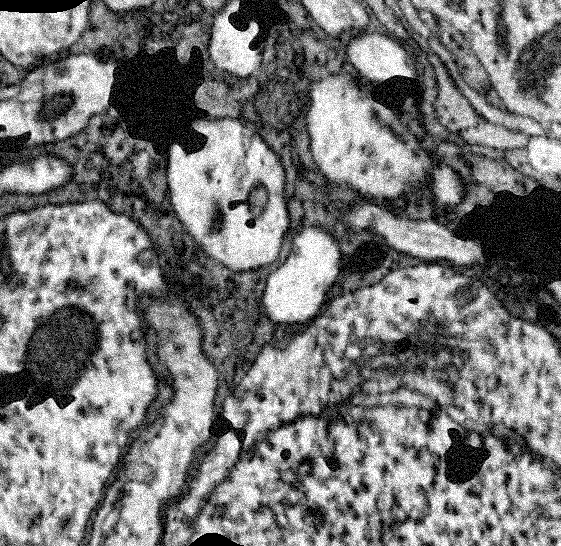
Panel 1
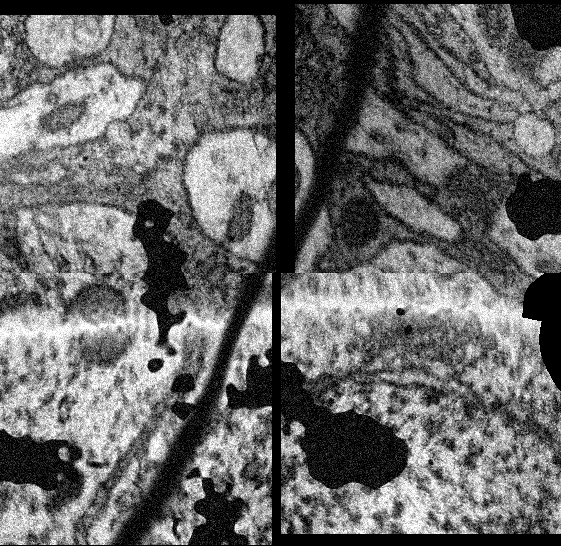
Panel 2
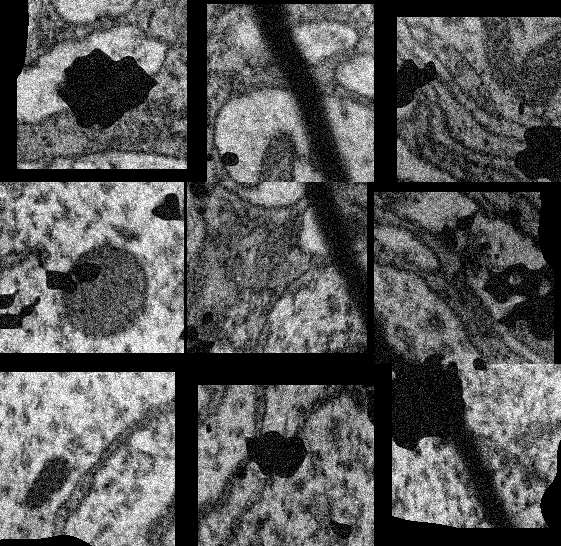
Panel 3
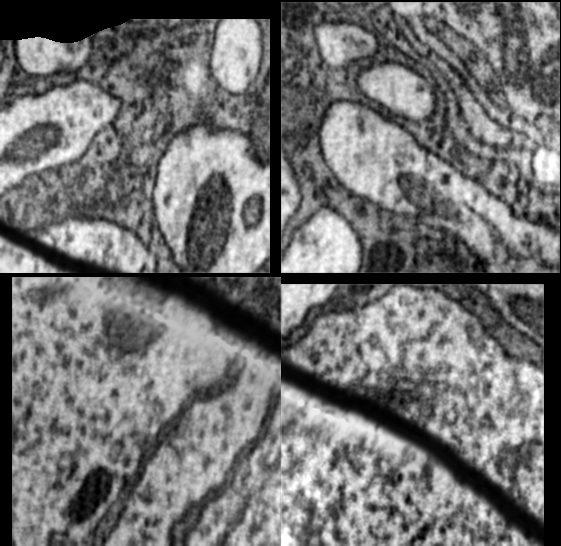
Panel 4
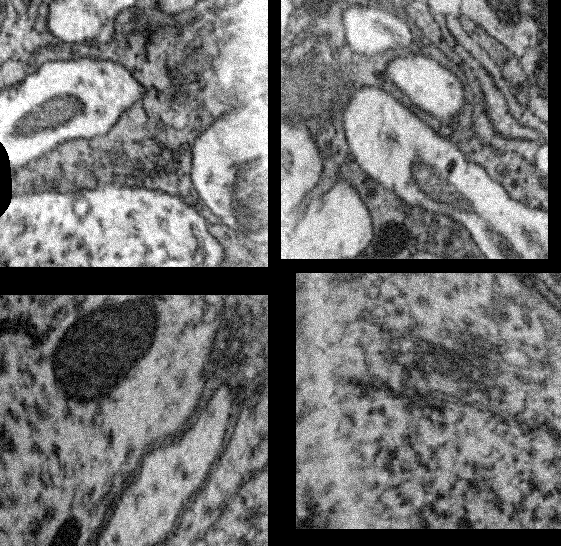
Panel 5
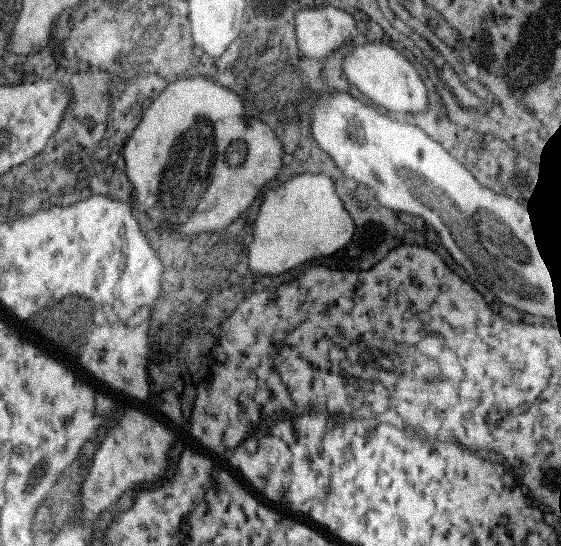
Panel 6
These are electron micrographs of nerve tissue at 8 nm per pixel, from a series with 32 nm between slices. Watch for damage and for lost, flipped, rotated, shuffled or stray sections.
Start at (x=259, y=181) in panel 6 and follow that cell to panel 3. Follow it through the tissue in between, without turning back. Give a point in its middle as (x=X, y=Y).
(x=267, y=134)

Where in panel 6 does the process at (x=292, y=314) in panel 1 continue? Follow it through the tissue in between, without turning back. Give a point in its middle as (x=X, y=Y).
(x=304, y=226)

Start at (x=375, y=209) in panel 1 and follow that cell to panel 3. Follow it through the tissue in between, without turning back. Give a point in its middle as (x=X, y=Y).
(x=401, y=243)

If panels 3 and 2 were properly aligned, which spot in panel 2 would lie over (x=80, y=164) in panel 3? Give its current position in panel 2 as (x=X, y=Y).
(x=45, y=218)

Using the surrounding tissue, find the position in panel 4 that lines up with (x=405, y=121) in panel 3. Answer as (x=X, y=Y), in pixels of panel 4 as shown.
(x=414, y=114)

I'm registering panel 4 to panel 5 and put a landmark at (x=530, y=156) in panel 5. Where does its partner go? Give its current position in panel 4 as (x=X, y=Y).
(x=528, y=164)

